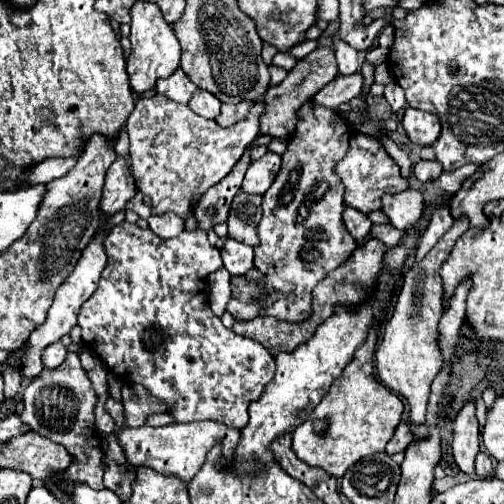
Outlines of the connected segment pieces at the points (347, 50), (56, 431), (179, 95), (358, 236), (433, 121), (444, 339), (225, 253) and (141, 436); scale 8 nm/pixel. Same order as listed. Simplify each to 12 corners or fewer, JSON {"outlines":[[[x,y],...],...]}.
{"outlines":[[[337,35],[337,63],[341,75],[353,75],[359,69],[359,57],[353,47],[341,43]],[[77,353],[23,393],[21,421],[73,457],[61,481],[103,489],[97,395]],[[177,69],[157,81],[157,93],[187,103],[197,85]],[[357,209],[343,211],[343,221],[355,241],[363,241],[373,227]],[[407,107],[403,129],[413,143],[431,145],[441,133],[433,113]],[[465,279],[439,321],[445,359],[455,349],[465,319]],[[227,237],[221,259],[231,275],[253,267],[253,249]],[[215,421],[125,427],[127,463],[191,481],[221,443],[233,465],[241,431]]]}

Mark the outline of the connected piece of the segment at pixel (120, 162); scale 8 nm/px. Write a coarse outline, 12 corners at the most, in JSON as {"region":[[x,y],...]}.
{"region":[[123,157],[107,171],[101,213],[123,211],[137,185]]}

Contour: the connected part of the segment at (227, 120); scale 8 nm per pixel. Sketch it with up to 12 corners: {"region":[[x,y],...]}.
{"region":[[253,101],[221,105],[217,125],[231,127],[245,119]]}

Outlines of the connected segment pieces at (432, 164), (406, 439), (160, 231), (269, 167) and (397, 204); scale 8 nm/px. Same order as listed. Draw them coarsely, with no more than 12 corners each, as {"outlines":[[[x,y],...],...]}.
{"outlines":[[[417,161],[413,175],[423,183],[435,181],[439,161]],[[399,423],[385,451],[405,451],[415,435],[409,423]],[[177,213],[151,215],[149,229],[161,239],[183,231],[183,219]],[[265,153],[249,165],[241,191],[263,195],[281,167]],[[417,189],[383,197],[391,225],[407,231],[419,223],[423,195]]]}

